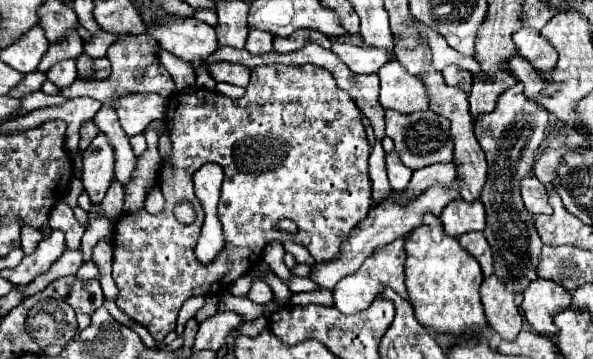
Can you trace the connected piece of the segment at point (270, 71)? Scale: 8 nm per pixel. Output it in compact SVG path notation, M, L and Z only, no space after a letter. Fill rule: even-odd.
M272 64L272 66L258 66L252 70L252 76L250 76L250 84L246 88L246 94L242 98L230 98L230 96L224 96L220 92L214 92L214 90L206 90L206 88L198 88L198 90L192 90L192 92L178 92L174 94L172 98L168 98L168 110L166 110L166 118L164 118L164 124L166 124L166 130L172 138L172 154L168 160L164 160L162 164L162 170L160 170L160 190L166 198L166 210L158 216L152 216L148 214L146 210L140 210L140 214L122 214L120 220L114 224L114 234L112 234L112 246L114 246L114 266L112 266L112 278L114 282L118 284L120 288L120 296L116 300L116 306L126 312L132 320L140 322L142 326L148 328L148 332L156 338L156 340L164 340L166 334L170 330L176 328L176 318L178 318L178 312L182 308L182 304L192 298L192 296L208 296L208 294L214 294L214 284L216 284L216 294L220 292L228 292L228 288L244 274L248 274L248 270L252 270L256 264L258 264L258 258L262 254L262 250L266 248L266 244L278 240L278 242L286 242L286 240L294 240L296 244L302 244L310 254L312 258L322 264L322 262L332 262L340 256L340 246L344 244L344 238L348 238L348 234L352 232L352 228L356 228L360 224L360 220L366 218L368 210L372 208L372 186L370 186L370 178L368 178L368 156L370 156L370 144L368 144L368 138L366 138L366 128L362 126L362 114L360 114L360 108L352 102L352 98L348 98L348 92L346 90L340 90L336 86L336 80L332 78L332 74L328 74L328 70L320 70L318 66L312 66L312 64L304 64L304 66L282 66L282 64ZM204 162L216 162L216 164L222 164L224 168L224 182L222 182L222 192L220 192L220 202L218 202L218 218L222 222L222 228L224 228L224 238L226 238L226 246L224 250L214 258L212 264L208 266L202 266L198 264L196 256L194 256L194 246L196 246L196 240L198 240L198 234L200 234L200 228L202 228L202 222L204 222L204 210L202 210L202 204L198 202L198 198L194 196L194 186L192 186L192 174L204 164ZM182 200L188 200L192 206L194 206L194 212L198 214L198 218L192 222L192 224L182 224L176 220L174 216L174 208L182 202ZM286 216L286 218L292 218L298 226L298 234L282 234L282 232L276 232L274 226L276 222Z

